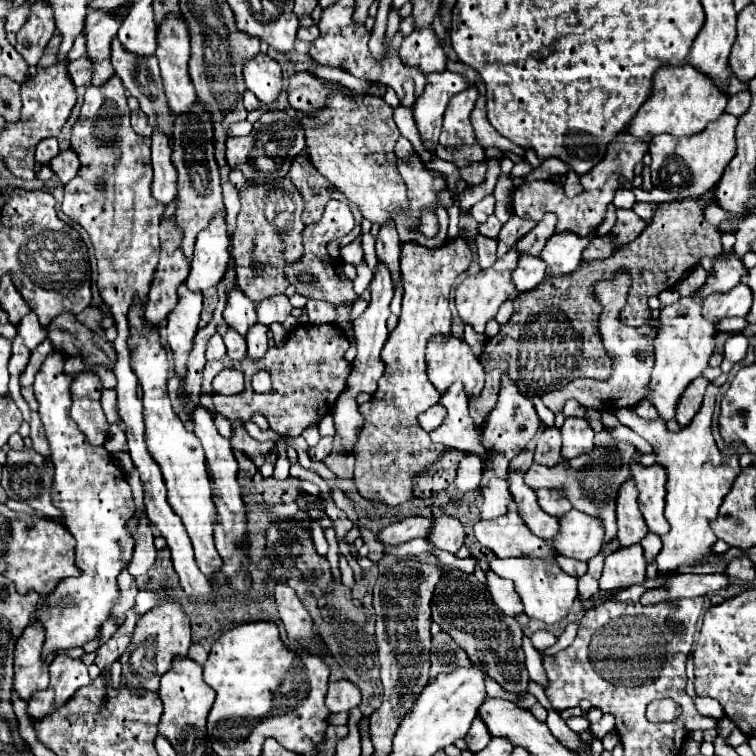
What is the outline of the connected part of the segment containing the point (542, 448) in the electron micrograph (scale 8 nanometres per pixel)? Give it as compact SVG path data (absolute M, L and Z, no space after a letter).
M556 426L544 428L544 434L540 436L538 446L536 446L534 460L544 466L556 466L562 460L560 444L562 444L560 442L560 428L556 428Z

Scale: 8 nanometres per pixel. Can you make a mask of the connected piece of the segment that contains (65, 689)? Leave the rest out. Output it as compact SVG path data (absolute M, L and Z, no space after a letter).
M58 654L50 664L50 686L42 692L36 692L32 700L28 700L28 714L32 720L40 720L42 716L54 712L64 704L78 688L92 684L92 678L86 670L86 664L80 658L70 658L66 654Z

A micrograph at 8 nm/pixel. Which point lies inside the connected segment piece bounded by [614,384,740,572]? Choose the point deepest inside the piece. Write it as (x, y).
(699, 476)

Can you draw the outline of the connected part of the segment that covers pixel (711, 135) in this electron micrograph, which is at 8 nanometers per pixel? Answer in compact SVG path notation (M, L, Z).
M722 114L718 120L708 124L704 132L696 136L682 136L674 138L668 134L654 136L650 142L650 156L652 156L652 184L662 192L670 192L676 198L686 196L702 196L710 188L714 188L724 174L724 168L734 158L736 142L734 142L734 128L738 118L732 114Z

